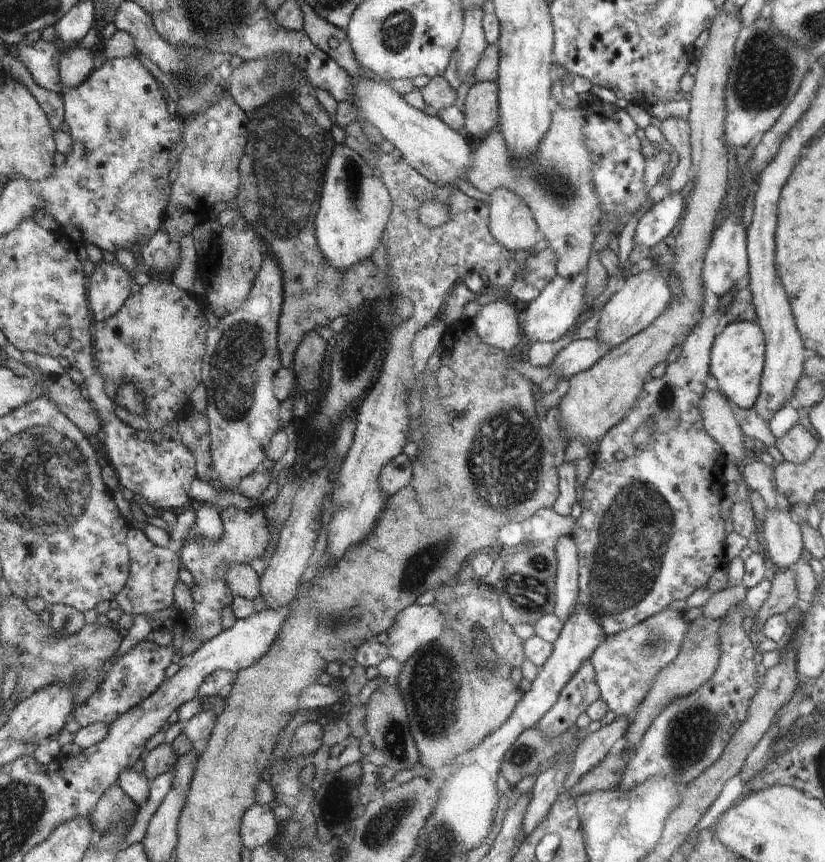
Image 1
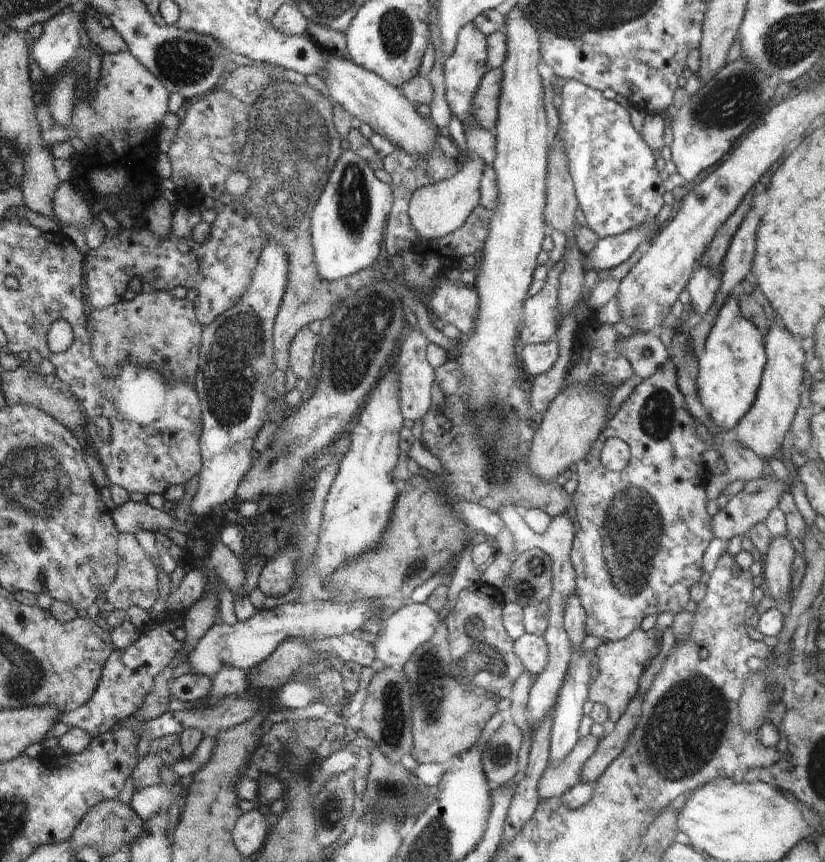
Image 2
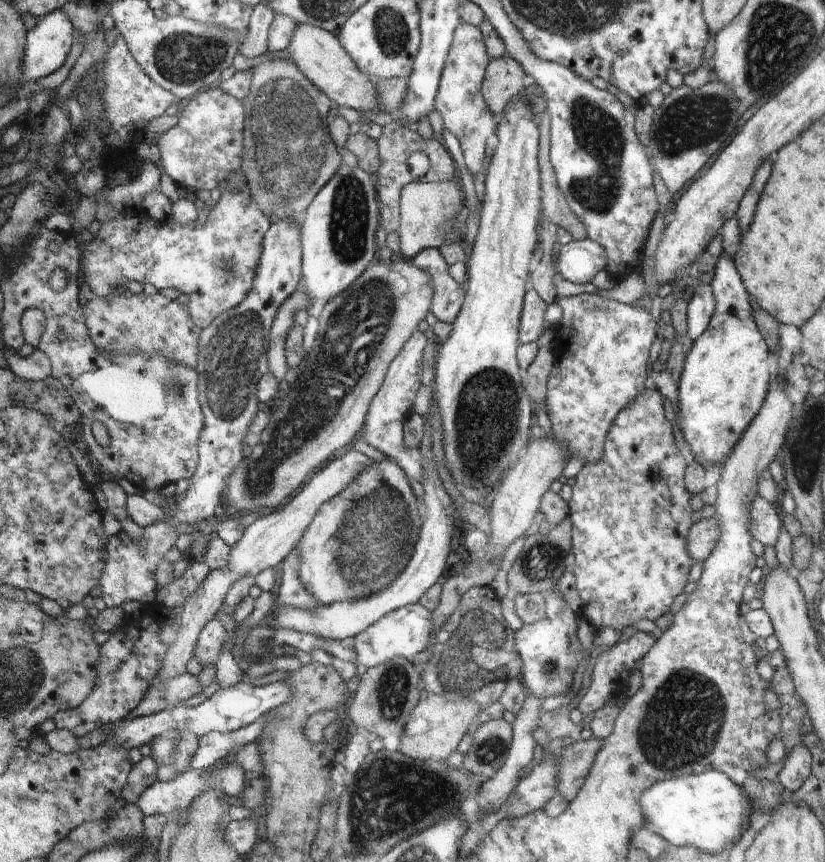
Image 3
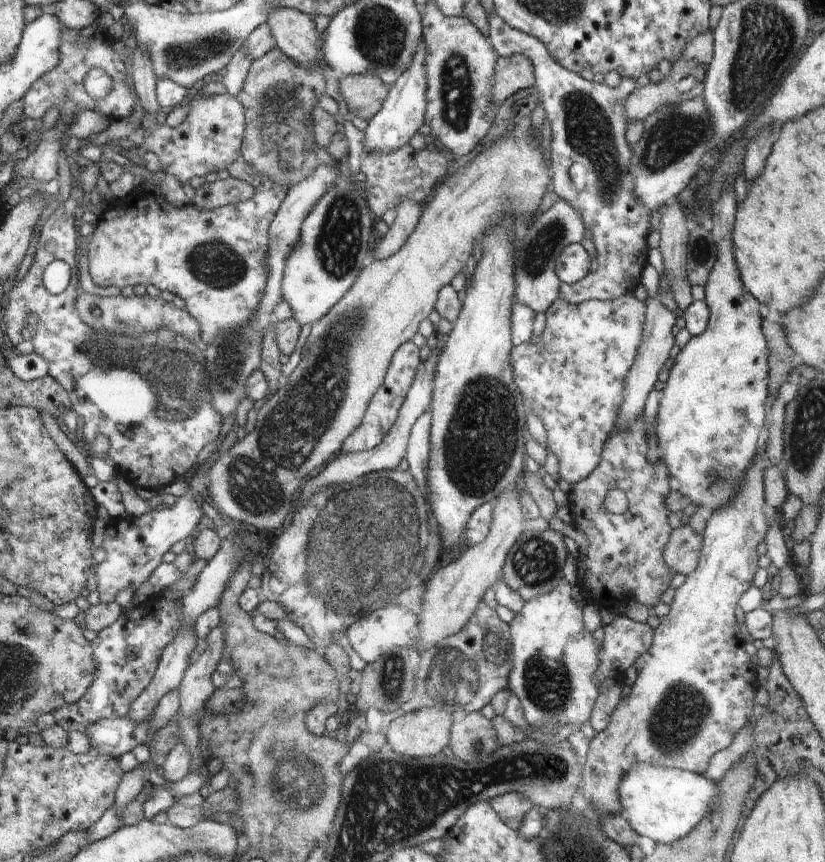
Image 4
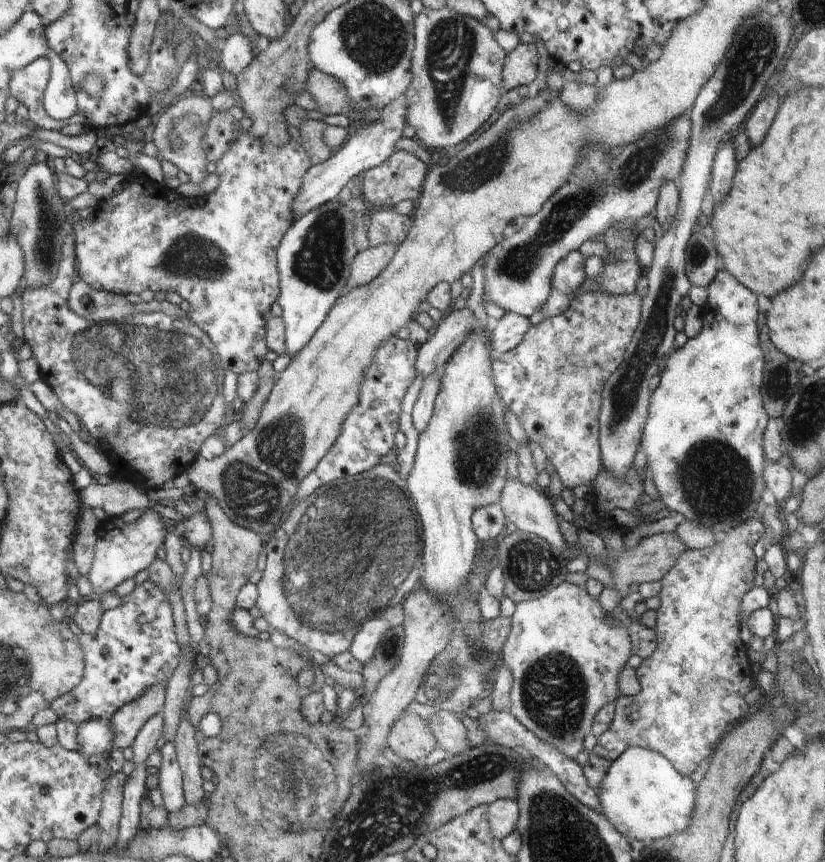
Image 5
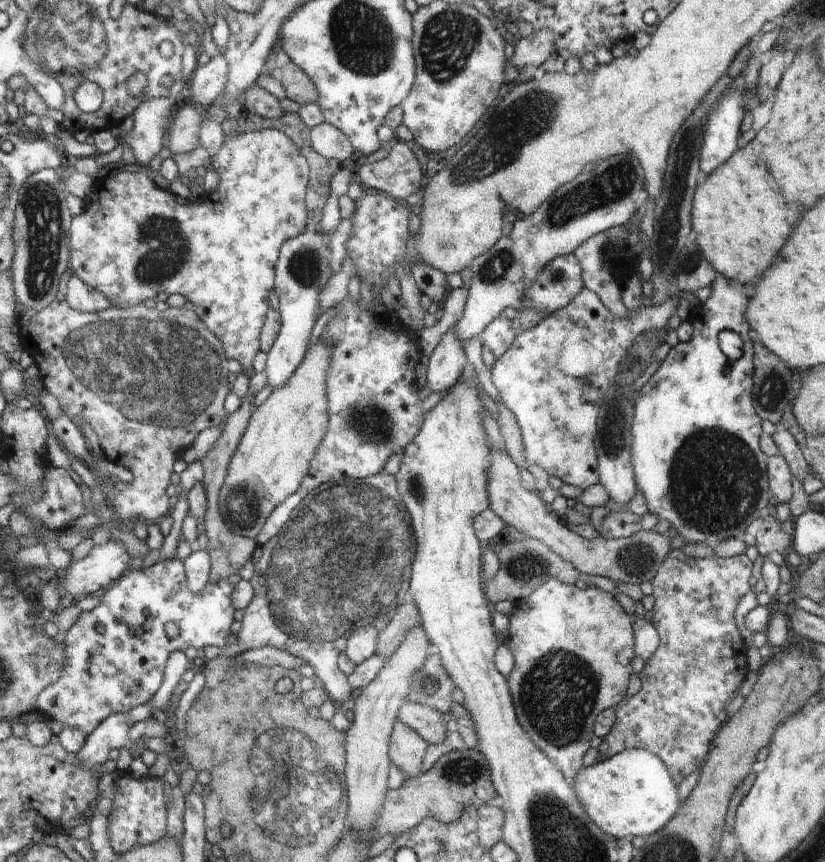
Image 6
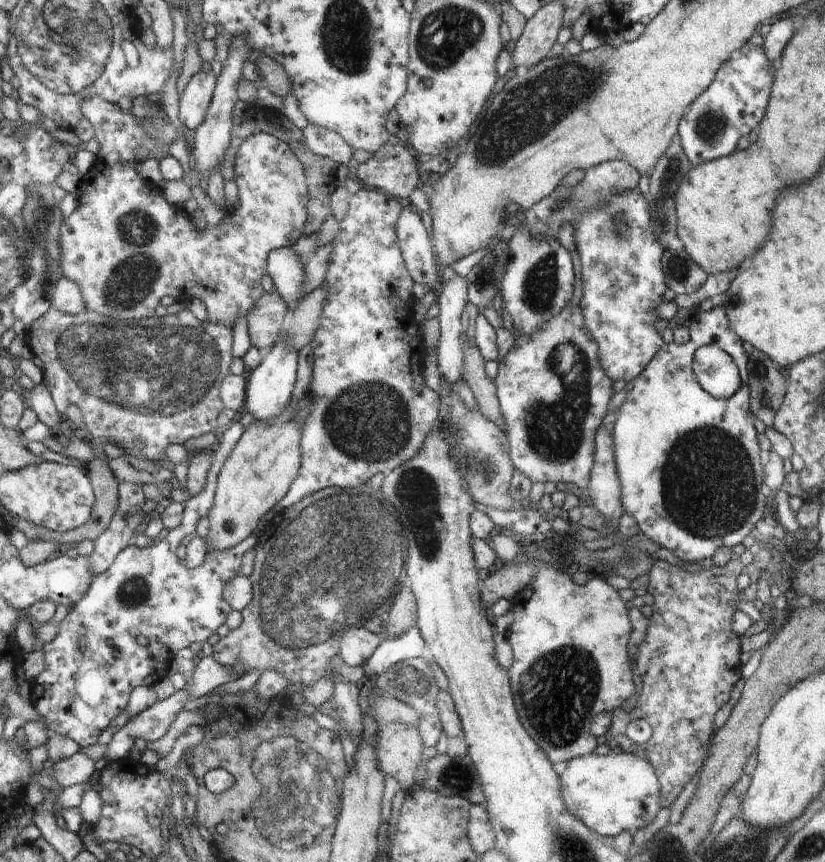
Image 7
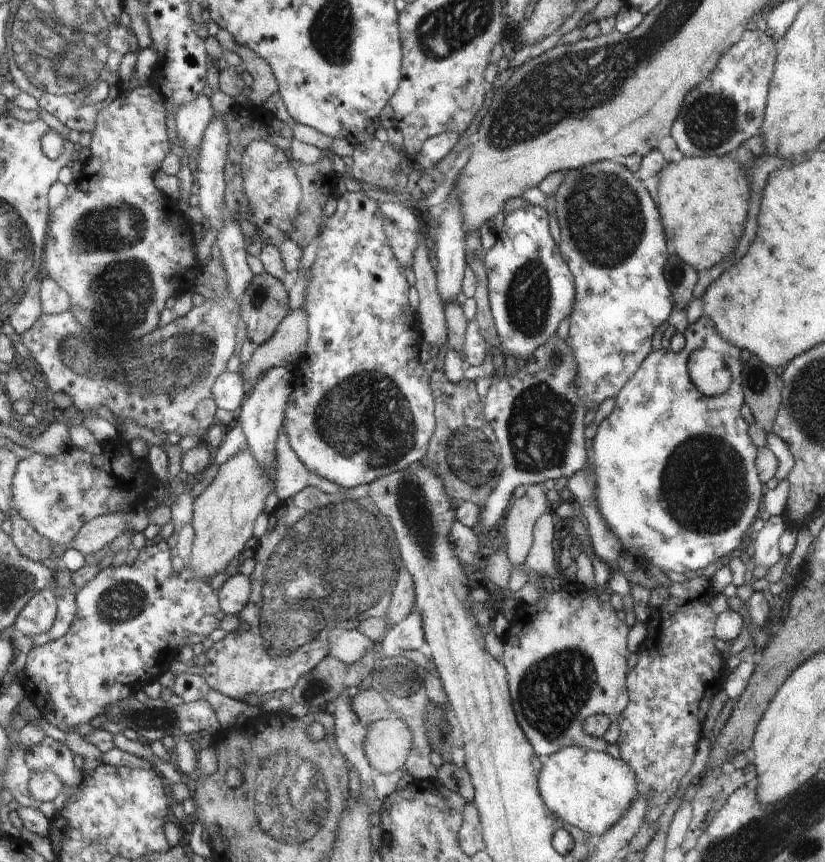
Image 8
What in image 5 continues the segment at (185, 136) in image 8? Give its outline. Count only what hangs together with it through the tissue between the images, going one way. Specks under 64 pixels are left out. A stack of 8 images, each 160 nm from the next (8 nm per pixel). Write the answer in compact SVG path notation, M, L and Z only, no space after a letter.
M234 33L224 39L220 52L221 64L229 73L238 76L246 67L250 66L257 54L256 48L248 37Z

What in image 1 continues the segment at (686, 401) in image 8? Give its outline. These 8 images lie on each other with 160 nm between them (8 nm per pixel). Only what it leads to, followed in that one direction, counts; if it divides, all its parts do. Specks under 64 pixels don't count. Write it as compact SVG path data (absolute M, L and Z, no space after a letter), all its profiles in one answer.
M734 321L716 335L715 344L711 348L710 373L721 388L721 394L731 405L740 408L752 408L760 394L760 381L766 366L766 335L756 322Z

